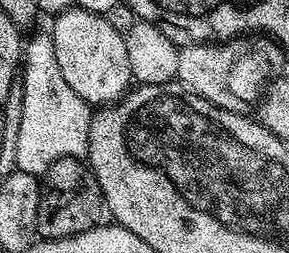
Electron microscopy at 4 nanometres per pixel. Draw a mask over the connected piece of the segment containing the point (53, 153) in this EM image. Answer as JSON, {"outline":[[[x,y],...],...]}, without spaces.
{"outline":[[[50,33],[34,34],[26,39],[21,63],[24,104],[21,128],[18,129],[16,164],[27,174],[42,176],[62,158],[86,159],[93,110],[84,98],[69,88],[65,76],[61,76]]]}

